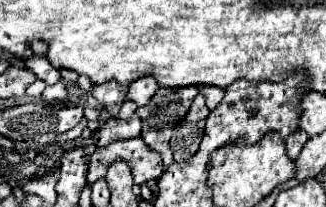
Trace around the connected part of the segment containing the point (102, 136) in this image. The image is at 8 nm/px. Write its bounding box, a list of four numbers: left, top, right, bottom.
[91,114,141,146]

